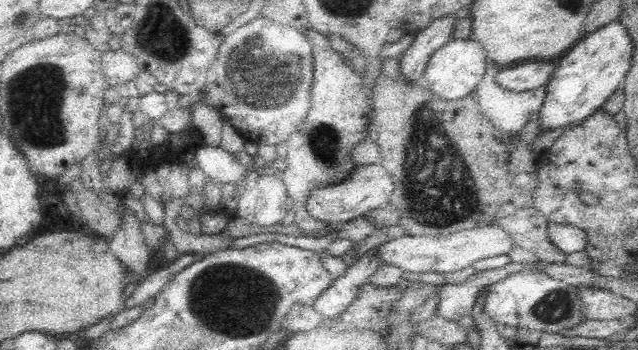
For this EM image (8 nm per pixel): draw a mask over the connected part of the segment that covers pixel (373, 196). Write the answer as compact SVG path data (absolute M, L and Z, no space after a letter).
M382 165L359 166L347 179L339 180L337 184L317 186L305 208L313 219L331 225L347 222L353 217L367 215L371 210L389 204L392 193L395 191L395 183L393 182L393 178Z

